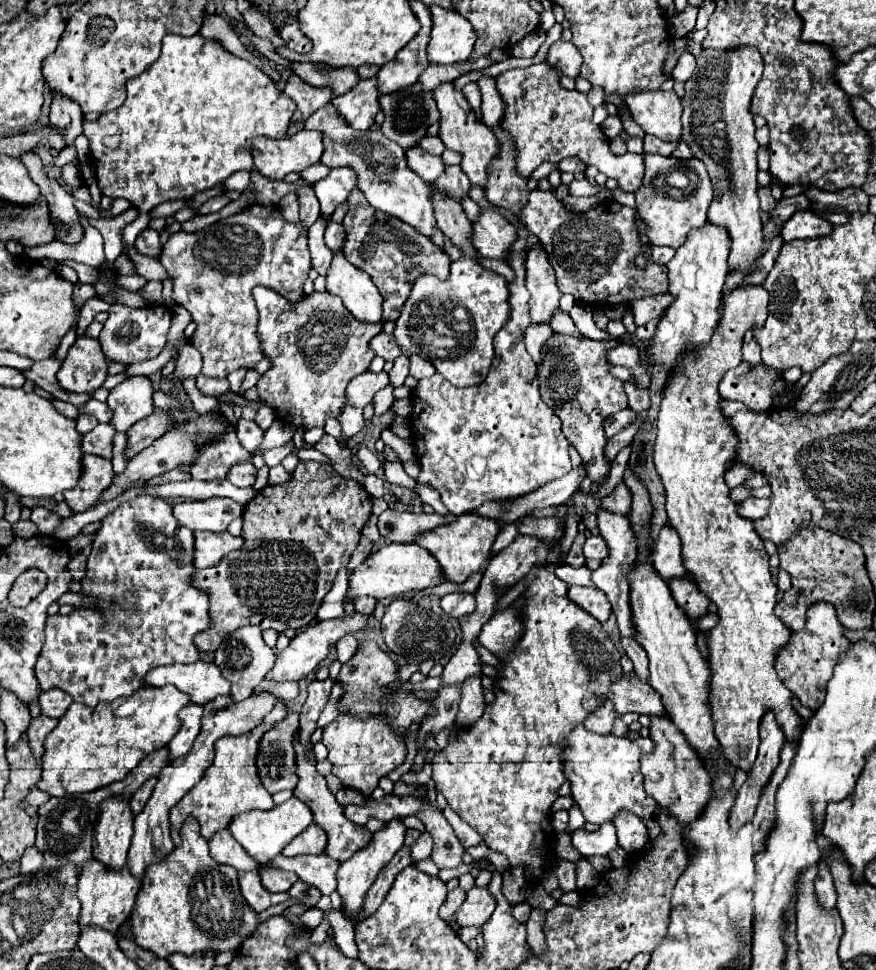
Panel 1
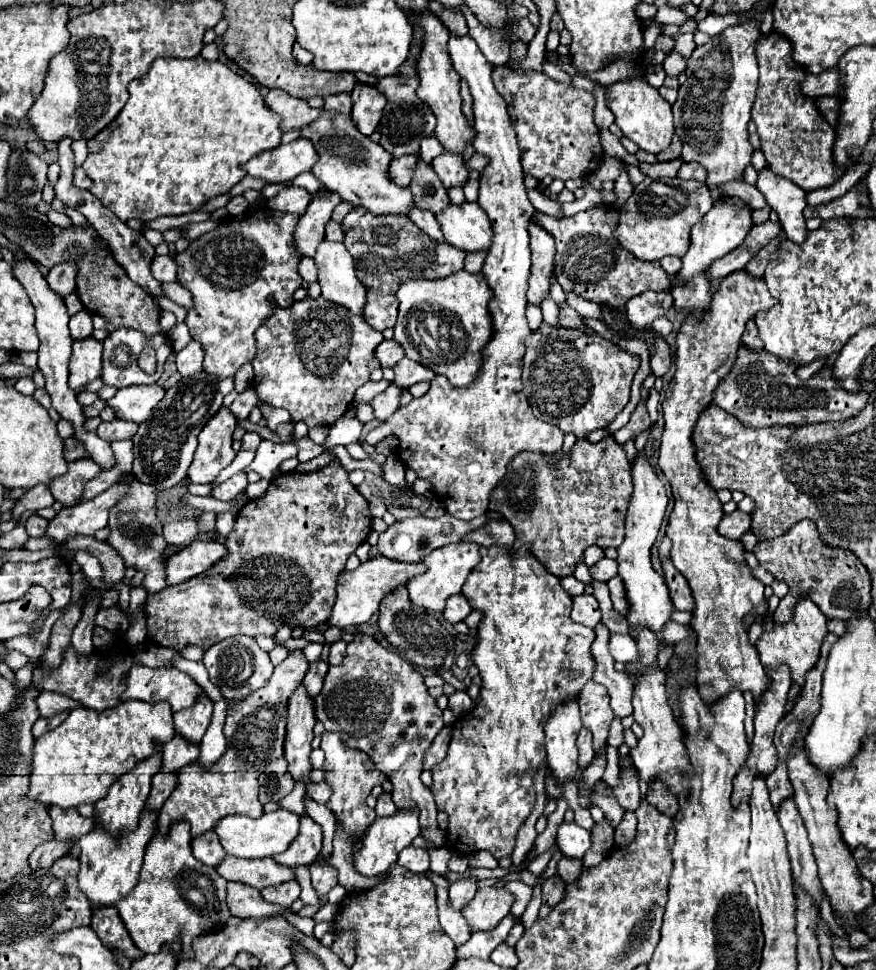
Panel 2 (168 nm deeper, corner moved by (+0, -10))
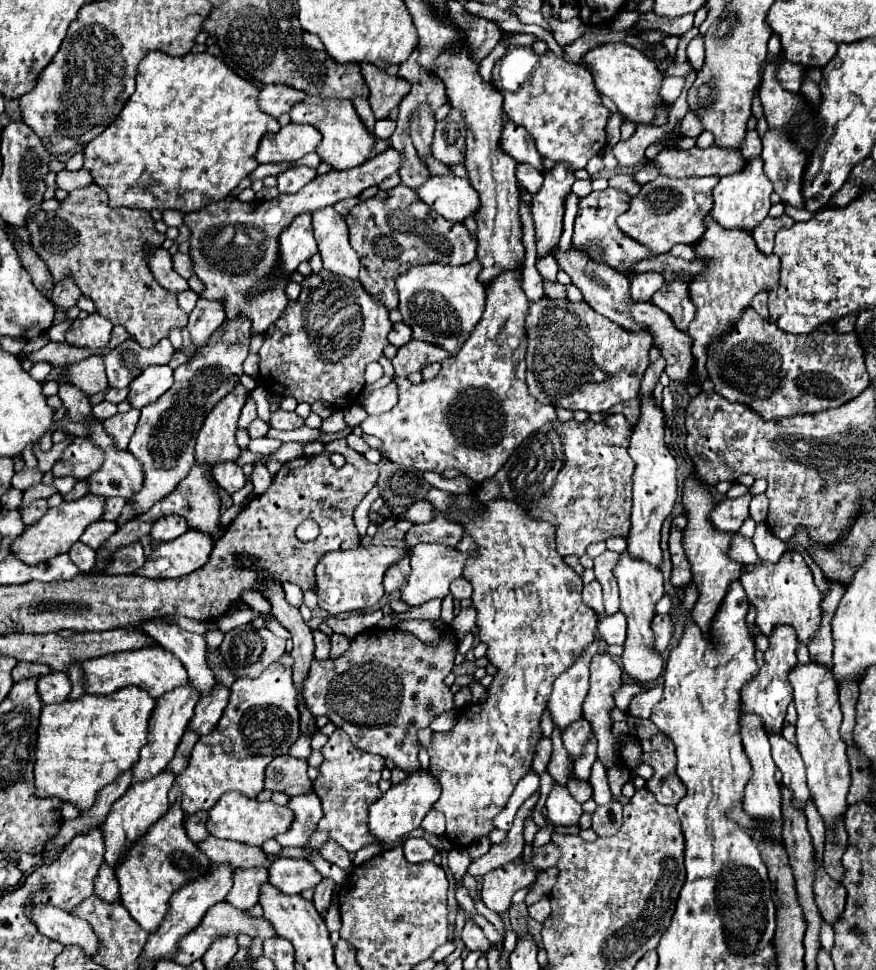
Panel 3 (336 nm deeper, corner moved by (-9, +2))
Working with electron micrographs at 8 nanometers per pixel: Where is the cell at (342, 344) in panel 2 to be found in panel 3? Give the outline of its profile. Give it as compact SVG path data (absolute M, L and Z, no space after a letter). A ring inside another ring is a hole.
M320 271L320 273L312 273L312 275L308 275L306 279L304 279L304 283L302 283L302 293L300 293L300 297L296 299L296 301L290 301L288 303L288 307L284 309L284 313L282 313L282 317L276 321L276 323L272 323L272 327L268 327L268 331L264 333L264 343L262 343L262 349L260 349L260 383L262 383L262 387L270 393L270 395L290 395L290 397L294 397L298 403L316 403L316 401L326 401L326 403L330 403L330 405L334 405L334 407L340 407L342 403L350 403L352 401L352 405L356 403L356 399L358 399L358 393L364 389L364 369L366 369L366 365L368 363L372 363L372 361L378 361L382 355L384 355L384 347L388 345L388 339L386 339L386 335L390 333L390 329L392 329L392 323L390 323L390 319L388 319L388 311L384 309L384 305L380 305L380 303L376 303L376 299L372 297L372 295L368 295L366 291L364 291L364 287L358 283L358 281L352 281L352 279L346 279L346 277L342 277L342 275L332 275L330 271Z

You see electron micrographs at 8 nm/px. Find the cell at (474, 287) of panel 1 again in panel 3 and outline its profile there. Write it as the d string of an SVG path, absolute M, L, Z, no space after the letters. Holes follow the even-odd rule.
M476 259L458 267L430 263L412 267L396 279L396 287L400 293L398 309L404 317L402 321L414 331L414 339L436 343L450 355L458 355L460 347L466 343L468 335L474 331L484 313L486 285L478 279L480 271L482 263Z

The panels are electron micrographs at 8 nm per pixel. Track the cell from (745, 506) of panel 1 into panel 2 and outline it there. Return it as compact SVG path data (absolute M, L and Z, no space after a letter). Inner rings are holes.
M735 509L729 515L723 515L721 523L717 525L719 535L727 537L727 539L741 539L741 535L751 527L751 515Z

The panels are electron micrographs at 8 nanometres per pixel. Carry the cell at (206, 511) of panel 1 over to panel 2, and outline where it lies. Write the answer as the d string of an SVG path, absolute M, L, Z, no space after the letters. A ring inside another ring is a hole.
M183 519L183 521L171 521L163 525L163 539L169 545L181 545L191 543L197 539L197 519Z

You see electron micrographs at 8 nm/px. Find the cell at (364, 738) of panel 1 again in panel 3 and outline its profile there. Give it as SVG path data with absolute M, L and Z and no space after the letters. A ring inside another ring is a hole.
M336 729L328 743L322 747L324 763L320 765L320 777L314 781L314 793L322 799L324 817L318 823L318 829L310 837L310 847L320 849L324 841L336 839L346 851L358 851L368 843L376 843L370 835L368 823L368 807L380 799L380 773L384 769L384 759L380 755L370 755L354 747L354 743L344 735L344 731Z

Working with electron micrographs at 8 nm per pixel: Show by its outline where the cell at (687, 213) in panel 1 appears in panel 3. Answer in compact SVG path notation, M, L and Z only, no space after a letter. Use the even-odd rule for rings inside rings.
M658 175L654 181L640 187L640 193L632 197L630 209L622 213L616 223L618 227L638 243L646 245L654 253L668 253L676 243L696 243L704 231L704 217L712 209L712 189L720 179L716 177L684 177L668 179Z

